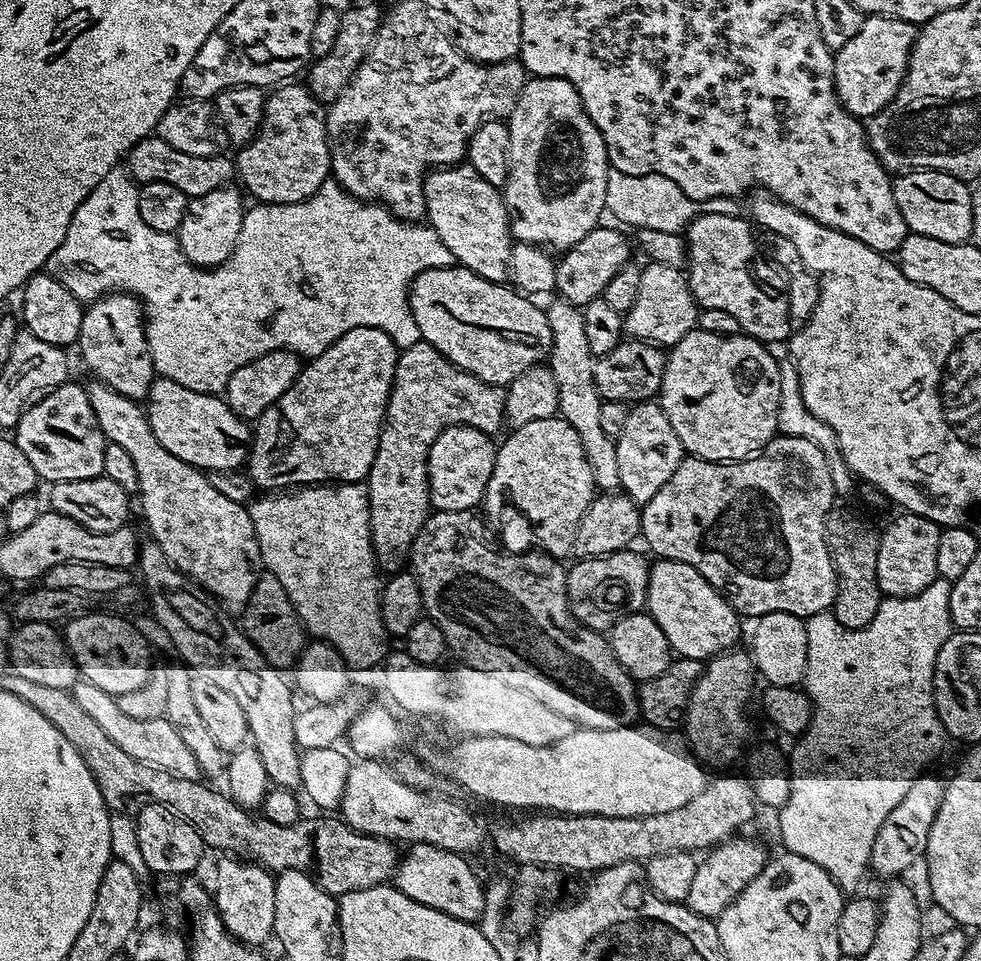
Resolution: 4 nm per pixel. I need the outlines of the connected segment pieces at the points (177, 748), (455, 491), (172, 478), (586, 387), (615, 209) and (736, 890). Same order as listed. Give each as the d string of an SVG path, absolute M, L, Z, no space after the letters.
M80 678L70 689L72 697L82 706L90 718L94 718L96 725L111 738L111 740L120 747L125 754L130 754L130 758L138 758L138 762L146 762L146 766L154 766L158 770L166 770L166 774L174 774L177 778L190 778L191 780L200 780L200 767L194 759L194 754L186 750L186 742L178 735L178 730L169 720L164 718L129 718L118 710L118 702L115 696L106 694L98 690L89 680Z
M459 424L453 428L442 430L438 438L434 438L434 446L430 446L428 455L428 502L438 512L472 512L475 504L483 501L486 486L490 482L490 474L494 470L497 445L492 444L493 437L487 432Z
M93 379L91 383L87 385L90 410L94 410L94 418L98 418L105 441L122 446L122 450L126 450L134 461L134 470L138 470L138 499L144 511L144 520L148 523L148 532L152 535L149 536L151 543L157 544L168 561L184 573L193 585L201 589L204 587L203 591L209 597L217 596L212 598L218 601L225 613L243 613L262 571L258 538L247 507L214 490L201 469L182 462L182 458L174 458L174 454L170 454L170 450L166 450L166 446L154 438L145 409L137 401L127 400L121 393L106 387L101 380Z
M561 298L554 299L552 305L547 305L548 325L552 335L552 349L548 352L546 361L547 367L552 369L552 377L558 386L558 406L560 407L559 416L574 430L578 430L578 438L582 438L582 448L586 450L586 460L590 462L590 470L594 474L594 482L601 493L607 494L615 492L620 488L620 479L618 478L618 450L616 441L606 430L602 430L602 406L604 401L598 394L598 386L594 382L594 366L597 357L592 355L588 339L586 338L586 322L584 321L583 311L573 304Z
M609 171L606 178L607 215L613 216L615 223L620 226L629 224L632 230L645 228L646 230L670 230L683 233L688 225L701 215L701 201L694 200L682 194L682 186L678 182L670 182L670 178L662 178L662 174L622 174Z
M737 834L725 840L723 844L717 844L705 855L708 856L705 860L701 859L697 863L694 883L690 886L686 901L688 909L694 914L709 918L721 916L726 906L730 906L730 902L734 902L734 898L738 898L738 894L742 894L742 890L746 890L746 886L750 886L750 882L754 882L758 874L762 874L764 865L770 859L770 852L758 841L744 835L748 834Z

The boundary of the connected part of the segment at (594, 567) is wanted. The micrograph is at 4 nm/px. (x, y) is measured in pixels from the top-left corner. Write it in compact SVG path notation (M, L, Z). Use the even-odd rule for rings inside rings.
M633 550L615 552L609 556L595 556L593 560L577 559L573 568L567 569L568 573L568 605L581 624L592 628L595 632L603 633L617 624L629 612L639 612L648 602L648 570L649 561L644 561Z

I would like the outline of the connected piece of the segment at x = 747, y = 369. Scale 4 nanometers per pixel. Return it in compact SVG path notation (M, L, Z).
M693 330L690 334L686 334L686 338L682 338L677 344L671 345L670 351L667 353L668 361L662 378L658 403L660 409L666 414L666 418L670 418L670 426L674 426L674 434L678 434L678 442L682 442L684 451L689 457L697 460L715 460L717 462L746 460L749 456L763 452L772 437L777 435L778 406L780 405L780 362L775 355L772 357L767 351L771 352L753 336L743 334L719 336L718 334L710 334L699 330Z

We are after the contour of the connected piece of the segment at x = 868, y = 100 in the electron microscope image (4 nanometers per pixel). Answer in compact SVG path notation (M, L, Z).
M865 15L862 30L846 46L834 52L834 86L836 96L851 116L867 118L878 114L898 94L908 69L917 25L909 20L889 16Z

